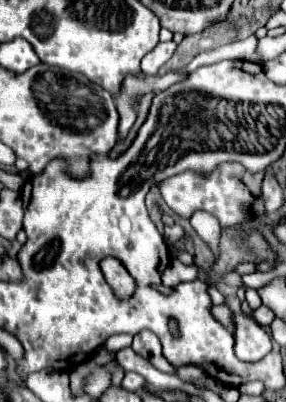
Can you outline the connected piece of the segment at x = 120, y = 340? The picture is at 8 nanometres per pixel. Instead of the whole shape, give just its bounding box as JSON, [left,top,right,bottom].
[104,335,132,353]

